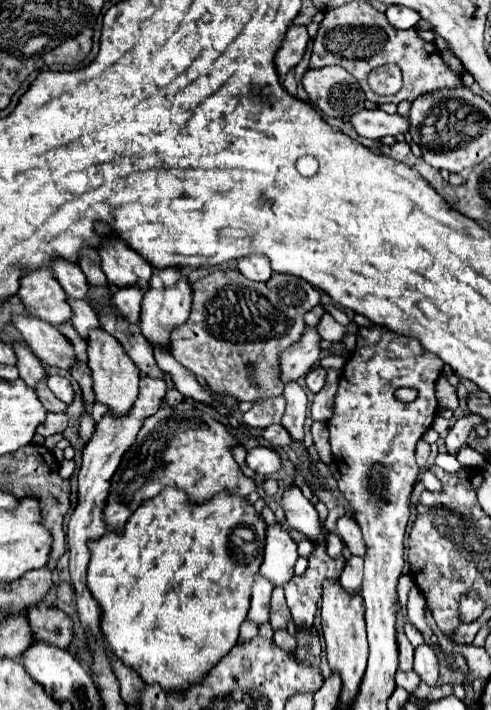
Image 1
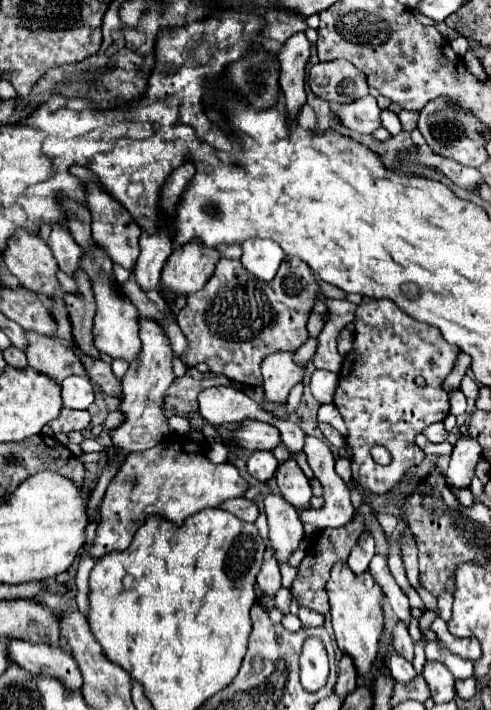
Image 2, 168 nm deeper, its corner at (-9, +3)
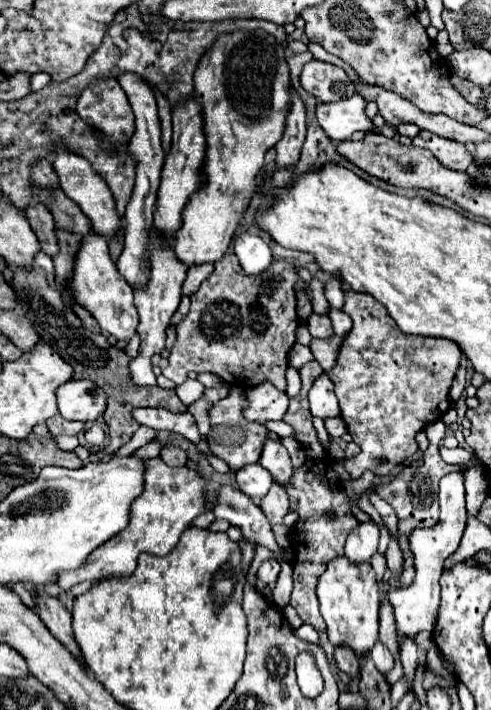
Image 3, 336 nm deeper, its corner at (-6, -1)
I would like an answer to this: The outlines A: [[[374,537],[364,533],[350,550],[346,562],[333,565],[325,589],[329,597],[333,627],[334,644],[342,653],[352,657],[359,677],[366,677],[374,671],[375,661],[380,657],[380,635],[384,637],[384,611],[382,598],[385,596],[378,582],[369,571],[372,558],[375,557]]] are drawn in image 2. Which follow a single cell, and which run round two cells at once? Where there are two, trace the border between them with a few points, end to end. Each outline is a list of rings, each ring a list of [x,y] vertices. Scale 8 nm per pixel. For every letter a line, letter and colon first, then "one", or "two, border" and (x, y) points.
A: two, border (347, 563), (357, 574), (368, 570)

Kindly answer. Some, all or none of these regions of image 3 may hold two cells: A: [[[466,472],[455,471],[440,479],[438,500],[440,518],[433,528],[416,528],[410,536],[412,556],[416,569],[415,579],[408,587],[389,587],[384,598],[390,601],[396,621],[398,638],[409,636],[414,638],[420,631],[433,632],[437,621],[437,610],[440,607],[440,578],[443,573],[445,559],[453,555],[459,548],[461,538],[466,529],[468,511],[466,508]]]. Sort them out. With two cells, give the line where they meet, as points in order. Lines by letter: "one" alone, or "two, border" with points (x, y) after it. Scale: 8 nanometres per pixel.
A: one

